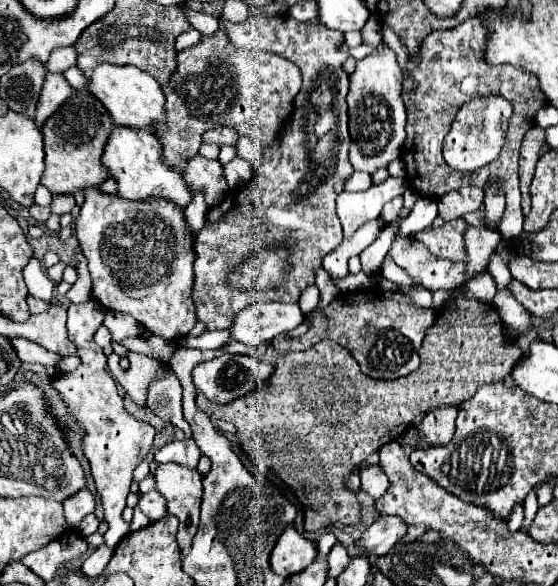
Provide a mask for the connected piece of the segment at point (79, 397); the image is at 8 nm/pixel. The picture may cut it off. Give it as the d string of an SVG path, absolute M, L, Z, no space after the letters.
M97 301L69 305L67 335L71 337L71 343L75 343L77 349L75 355L81 359L81 365L71 373L53 377L51 387L65 401L73 421L77 421L83 433L81 449L91 465L97 497L101 501L105 521L109 523L109 529L103 535L105 545L115 549L117 543L129 533L129 523L123 521L121 511L125 509L125 497L129 493L133 471L145 459L145 455L153 445L155 429L149 423L143 423L125 411L123 399L117 393L117 385L107 371L107 357L103 355L101 347L93 341L93 333L103 323L103 311L105 311L103 305Z

